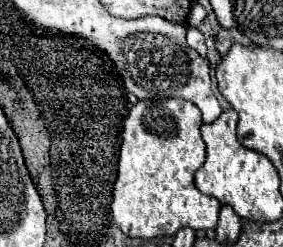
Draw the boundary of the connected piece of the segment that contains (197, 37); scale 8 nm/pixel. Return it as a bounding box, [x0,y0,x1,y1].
[188,28,206,56]

